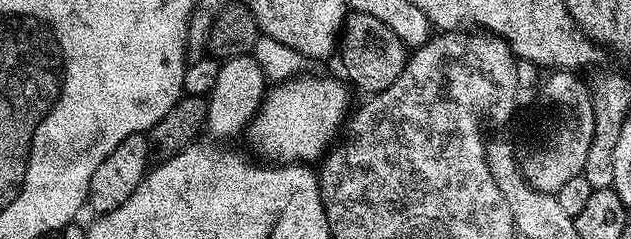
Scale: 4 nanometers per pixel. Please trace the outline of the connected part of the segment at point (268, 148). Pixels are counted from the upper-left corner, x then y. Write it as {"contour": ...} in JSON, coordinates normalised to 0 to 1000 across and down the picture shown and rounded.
{"contour":[[[471,314],[455,339],[433,351],[420,385],[412,464],[396,527],[401,598],[425,653],[420,661],[433,678],[506,678],[534,586],[532,552],[537,540],[540,552],[553,485],[553,360],[544,335],[539,343],[532,322],[482,318]]]}

